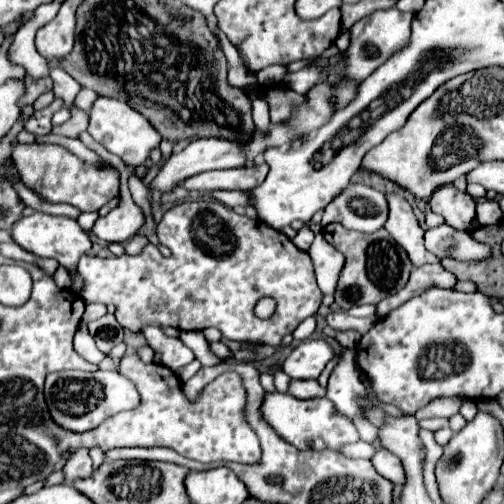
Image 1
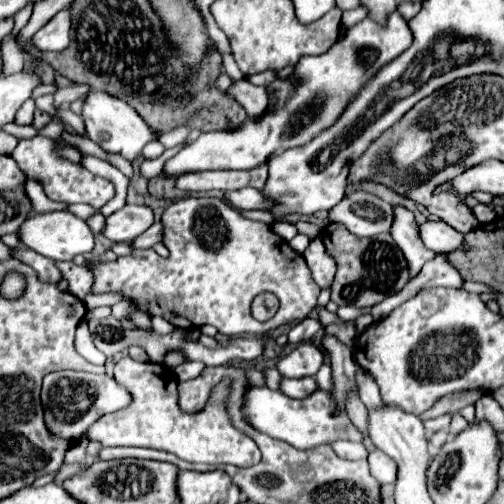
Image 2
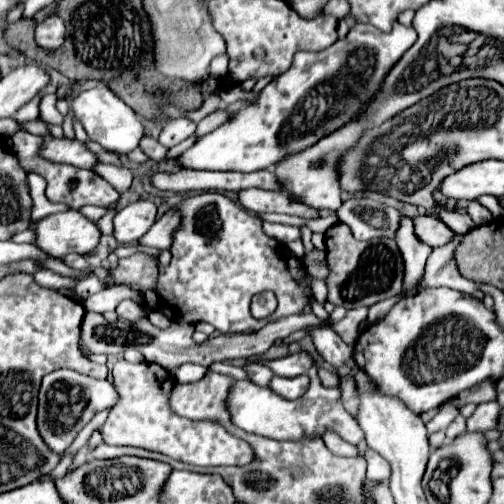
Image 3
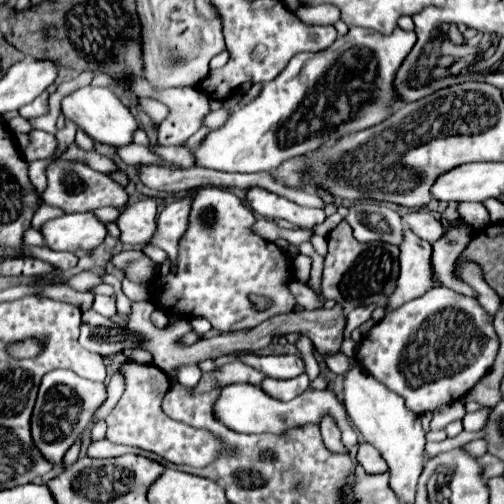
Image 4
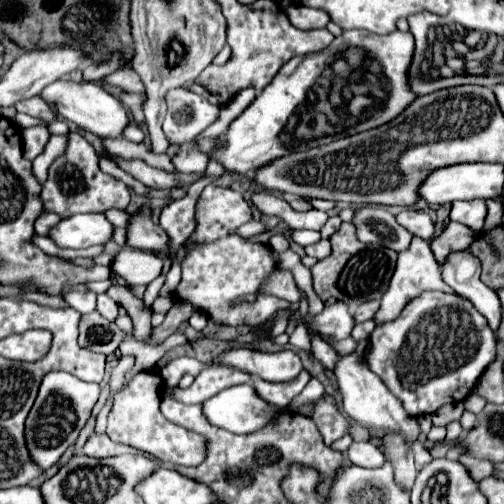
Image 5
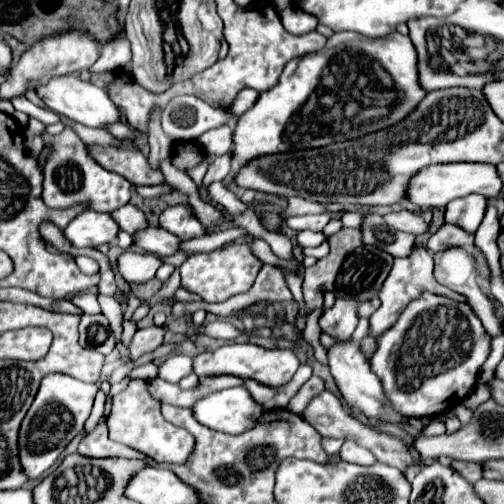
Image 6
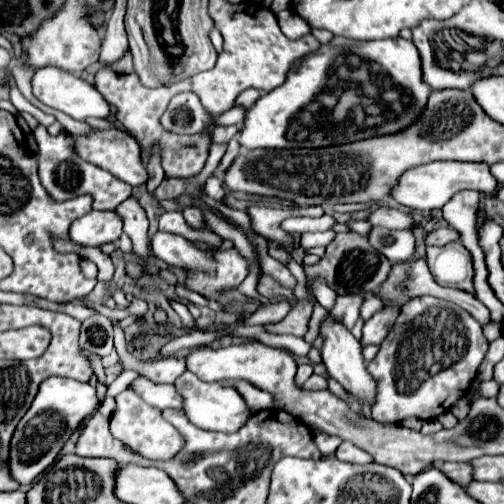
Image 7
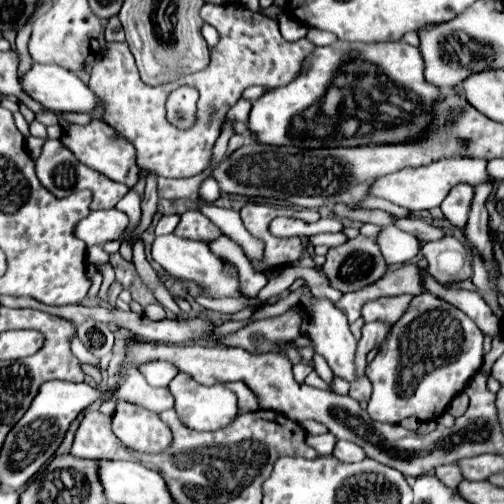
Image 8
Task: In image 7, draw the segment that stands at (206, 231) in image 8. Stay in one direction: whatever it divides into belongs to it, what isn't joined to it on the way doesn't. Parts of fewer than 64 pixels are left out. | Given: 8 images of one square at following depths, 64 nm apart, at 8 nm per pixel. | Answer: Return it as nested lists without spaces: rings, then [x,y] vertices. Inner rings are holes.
[[[184,210],[182,214],[184,214],[186,224],[188,224],[190,228],[194,228],[194,230],[204,230],[204,228],[208,228],[208,224],[204,222],[204,216],[202,216],[200,210]]]

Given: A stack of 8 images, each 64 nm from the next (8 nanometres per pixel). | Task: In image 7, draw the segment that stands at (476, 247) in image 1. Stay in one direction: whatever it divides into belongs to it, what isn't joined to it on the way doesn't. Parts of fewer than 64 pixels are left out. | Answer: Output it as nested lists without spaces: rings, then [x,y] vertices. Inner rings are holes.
[[[378,208],[368,216],[370,224],[380,224],[384,228],[412,228],[414,218],[396,208]]]

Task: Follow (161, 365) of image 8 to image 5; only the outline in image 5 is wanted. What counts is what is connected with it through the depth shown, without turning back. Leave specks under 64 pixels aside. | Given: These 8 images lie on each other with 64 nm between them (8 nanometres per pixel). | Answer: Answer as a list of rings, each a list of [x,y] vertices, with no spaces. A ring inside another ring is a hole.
[[[182,356],[182,358],[170,360],[170,362],[160,370],[160,376],[162,376],[162,380],[164,380],[168,386],[178,386],[178,382],[180,382],[180,378],[182,378],[184,374],[196,376],[202,368],[204,368],[204,362],[198,362],[196,358],[186,358],[186,356]]]

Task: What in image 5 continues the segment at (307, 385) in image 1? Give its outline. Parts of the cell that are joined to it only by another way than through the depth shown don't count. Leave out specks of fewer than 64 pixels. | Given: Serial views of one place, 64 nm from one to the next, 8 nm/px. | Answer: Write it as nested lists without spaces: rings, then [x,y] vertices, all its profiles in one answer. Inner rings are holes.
[[[302,370],[294,380],[290,382],[282,382],[282,384],[272,384],[272,382],[264,382],[260,378],[252,380],[252,386],[256,390],[256,394],[260,394],[262,400],[266,400],[268,404],[276,406],[276,408],[286,408],[290,404],[290,400],[294,396],[298,396],[302,392],[302,388],[308,384],[310,380],[310,372]]]

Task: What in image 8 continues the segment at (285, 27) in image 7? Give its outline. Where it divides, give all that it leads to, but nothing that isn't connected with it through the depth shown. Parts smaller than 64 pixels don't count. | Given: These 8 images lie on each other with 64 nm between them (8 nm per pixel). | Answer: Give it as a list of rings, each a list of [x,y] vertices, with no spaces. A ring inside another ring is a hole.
[[[282,14],[280,20],[278,20],[278,24],[280,24],[280,34],[282,34],[284,40],[288,40],[288,42],[294,42],[294,40],[298,40],[298,38],[304,38],[306,32],[308,32],[308,28],[306,28],[304,24],[298,24],[298,20],[294,20],[294,18],[288,16],[288,14]]]

